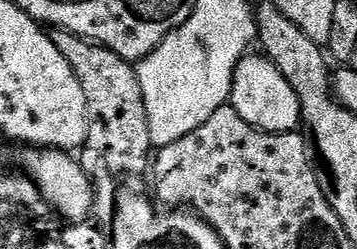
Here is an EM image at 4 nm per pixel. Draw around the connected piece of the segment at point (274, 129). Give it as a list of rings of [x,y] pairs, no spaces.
[[[258,52],[247,53],[239,60],[232,80],[229,105],[234,106],[236,112],[248,120],[248,124],[273,134],[297,131],[302,122],[302,102],[298,99],[298,93],[278,71],[276,64]]]

